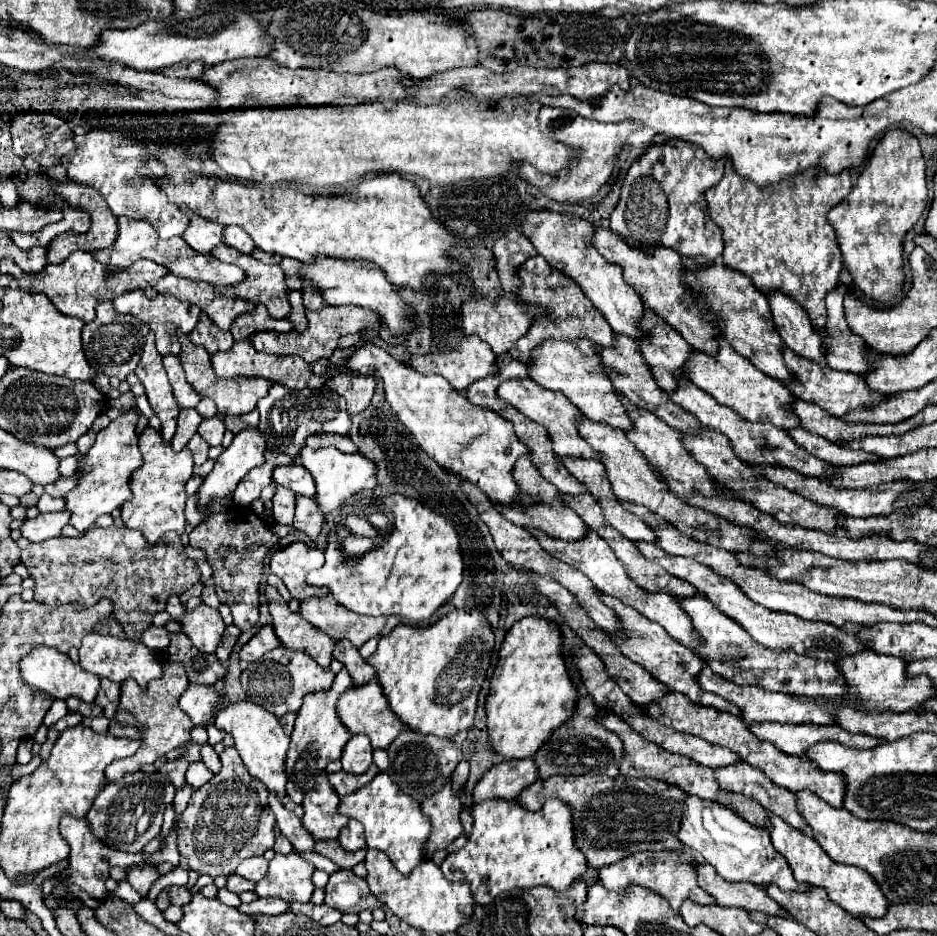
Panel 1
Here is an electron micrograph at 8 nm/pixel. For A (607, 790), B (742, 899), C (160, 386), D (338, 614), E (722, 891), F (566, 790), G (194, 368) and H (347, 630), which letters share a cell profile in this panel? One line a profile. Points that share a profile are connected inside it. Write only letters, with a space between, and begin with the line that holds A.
A F
B E
C
D H
G

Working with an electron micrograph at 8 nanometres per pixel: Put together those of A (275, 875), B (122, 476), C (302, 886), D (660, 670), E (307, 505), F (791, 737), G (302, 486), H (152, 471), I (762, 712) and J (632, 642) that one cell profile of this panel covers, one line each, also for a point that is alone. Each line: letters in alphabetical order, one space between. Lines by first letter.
A C
B
D J
E
F
G
H
I

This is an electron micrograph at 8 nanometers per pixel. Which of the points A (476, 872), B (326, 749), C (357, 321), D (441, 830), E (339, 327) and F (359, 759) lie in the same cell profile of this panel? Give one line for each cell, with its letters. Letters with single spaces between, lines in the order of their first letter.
A
B
C E
D
F

